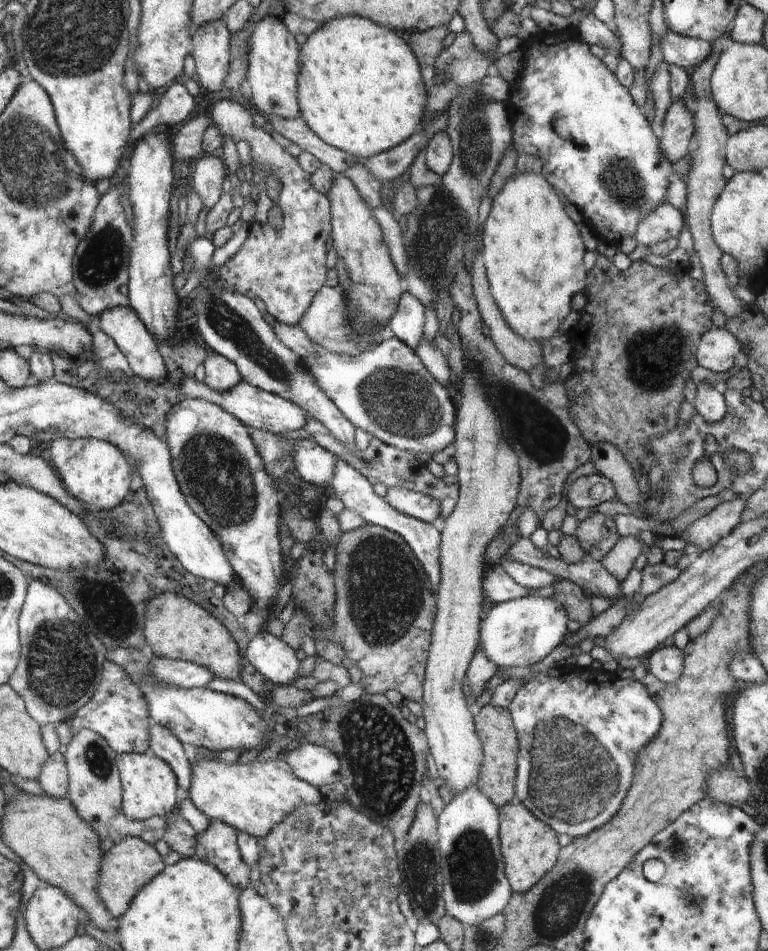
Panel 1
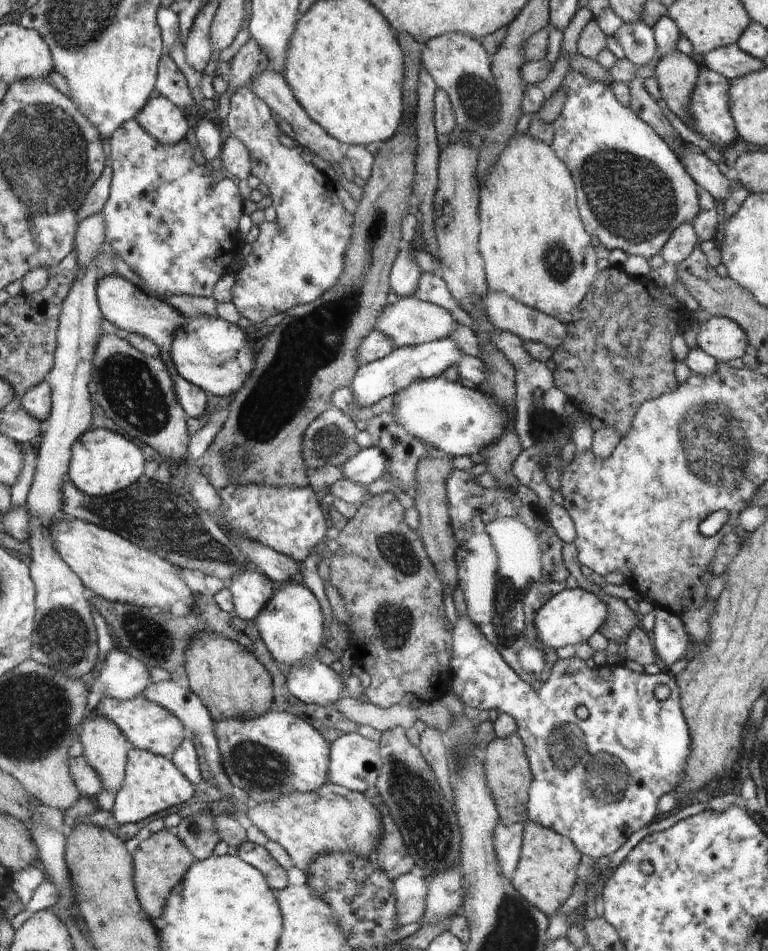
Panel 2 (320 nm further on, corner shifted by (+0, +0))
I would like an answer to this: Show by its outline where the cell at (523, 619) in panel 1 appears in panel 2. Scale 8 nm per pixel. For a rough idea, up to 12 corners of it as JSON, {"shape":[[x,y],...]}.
{"shape":[[583,588],[551,596],[530,617],[539,642],[582,644],[606,622],[605,602]]}

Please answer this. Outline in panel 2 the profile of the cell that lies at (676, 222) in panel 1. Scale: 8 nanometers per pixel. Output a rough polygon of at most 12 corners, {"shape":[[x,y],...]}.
{"shape":[[692,223],[681,224],[662,247],[664,262],[686,260],[698,242]]}

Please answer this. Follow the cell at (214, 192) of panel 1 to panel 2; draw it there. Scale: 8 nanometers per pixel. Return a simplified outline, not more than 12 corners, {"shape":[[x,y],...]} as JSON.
{"shape":[[229,137],[220,155],[234,179],[252,175],[251,152],[239,138]]}

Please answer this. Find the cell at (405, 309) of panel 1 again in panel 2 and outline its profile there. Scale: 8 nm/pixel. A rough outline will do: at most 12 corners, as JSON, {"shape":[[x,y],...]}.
{"shape":[[411,244],[391,268],[391,292],[413,296],[423,273]]}

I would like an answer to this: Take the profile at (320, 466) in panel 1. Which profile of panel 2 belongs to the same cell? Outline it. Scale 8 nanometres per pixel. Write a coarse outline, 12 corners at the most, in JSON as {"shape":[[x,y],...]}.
{"shape":[[362,449],[342,468],[346,479],[367,487],[384,476],[388,457]]}

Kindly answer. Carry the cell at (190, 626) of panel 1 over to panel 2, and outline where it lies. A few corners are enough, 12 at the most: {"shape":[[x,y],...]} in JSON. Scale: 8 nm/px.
{"shape":[[197,634],[189,688],[214,721],[272,710],[274,678],[241,644]]}

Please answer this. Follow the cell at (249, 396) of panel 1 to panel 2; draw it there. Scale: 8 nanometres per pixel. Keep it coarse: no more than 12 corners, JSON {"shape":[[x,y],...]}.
{"shape":[[450,337],[398,347],[359,366],[351,387],[370,408],[439,377],[465,353]]}

